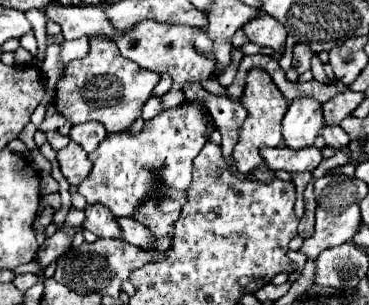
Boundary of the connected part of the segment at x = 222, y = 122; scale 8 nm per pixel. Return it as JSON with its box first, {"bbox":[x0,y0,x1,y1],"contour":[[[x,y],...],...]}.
{"bbox":[183,83,245,157],"contour":[[[187,83],[183,87],[185,97],[187,97],[187,101],[189,99],[203,101],[209,107],[209,113],[211,113],[211,117],[215,121],[215,127],[217,127],[217,131],[223,137],[223,143],[221,143],[223,155],[229,157],[233,153],[235,143],[237,143],[237,135],[239,135],[241,123],[245,121],[245,109],[241,107],[239,101],[229,101],[227,97],[211,95],[203,87],[197,87],[197,89],[199,91],[193,91],[193,85]]]}

